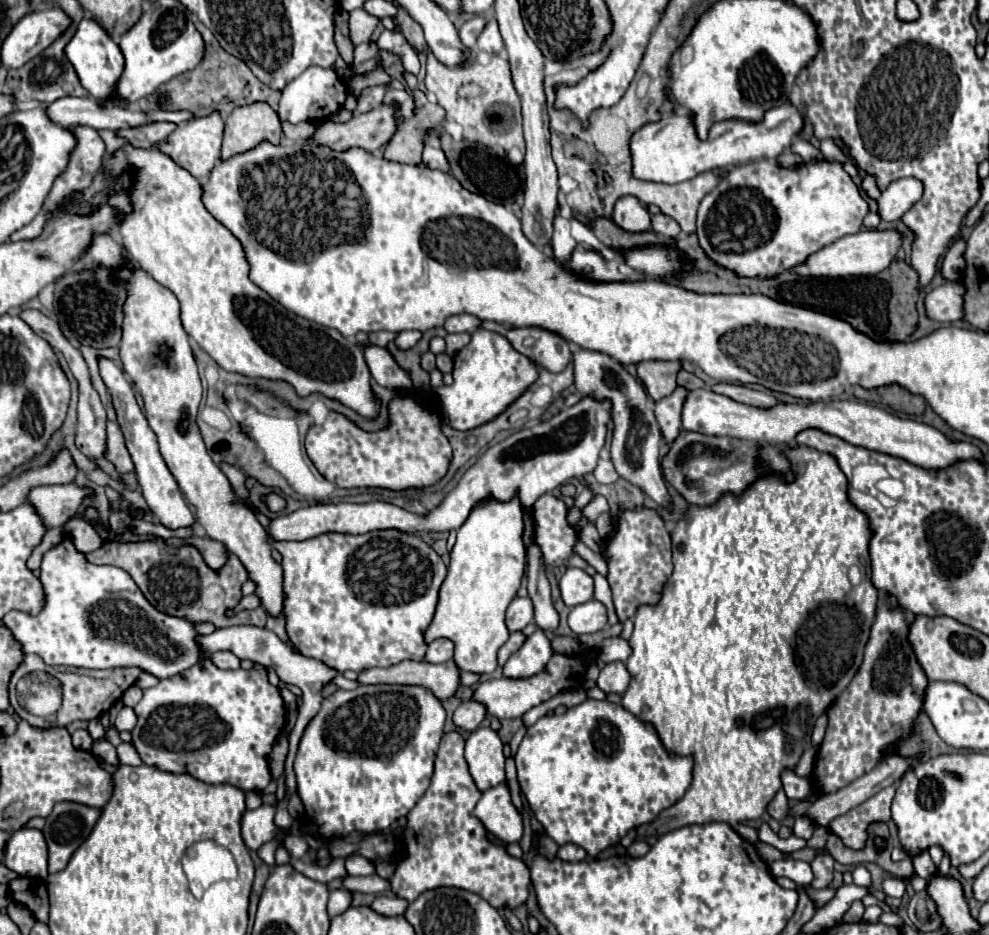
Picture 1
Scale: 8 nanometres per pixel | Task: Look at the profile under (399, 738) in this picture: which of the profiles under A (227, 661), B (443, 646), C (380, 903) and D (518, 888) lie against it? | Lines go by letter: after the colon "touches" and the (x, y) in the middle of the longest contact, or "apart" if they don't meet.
A: apart
B: apart
C: apart
D: touches (431, 775)

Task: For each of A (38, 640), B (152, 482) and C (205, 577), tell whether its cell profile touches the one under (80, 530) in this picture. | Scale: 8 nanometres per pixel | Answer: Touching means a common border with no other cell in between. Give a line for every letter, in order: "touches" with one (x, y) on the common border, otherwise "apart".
A: touches (75, 545)
B: apart
C: touches (95, 549)

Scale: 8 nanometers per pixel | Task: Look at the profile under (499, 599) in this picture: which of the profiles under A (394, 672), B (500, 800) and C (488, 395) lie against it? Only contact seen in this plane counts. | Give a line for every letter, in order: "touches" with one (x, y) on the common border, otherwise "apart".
A: touches (456, 664)
B: apart
C: apart

